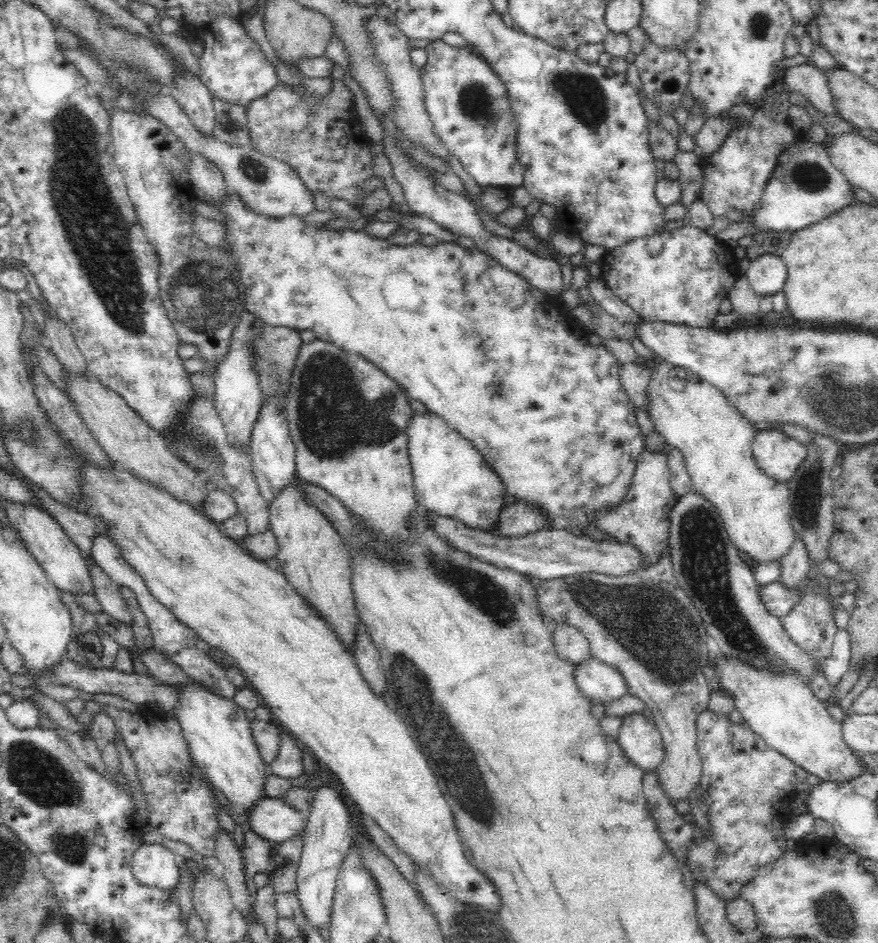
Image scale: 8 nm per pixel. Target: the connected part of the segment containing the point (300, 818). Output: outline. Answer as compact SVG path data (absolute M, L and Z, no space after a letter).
M264 797L248 812L249 828L275 844L302 836L306 815L283 798Z

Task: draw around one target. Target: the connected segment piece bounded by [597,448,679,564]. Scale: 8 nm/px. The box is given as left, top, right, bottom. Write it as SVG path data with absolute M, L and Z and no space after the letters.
M645 448L639 454L632 482L623 501L614 510L602 513L597 518L597 526L604 534L612 534L617 542L635 546L642 553L645 564L658 562L662 551L669 546L669 512L679 499L672 490L670 476L666 452Z

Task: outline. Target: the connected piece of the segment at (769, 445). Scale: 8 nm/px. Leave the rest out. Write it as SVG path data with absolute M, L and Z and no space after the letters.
M777 429L758 430L751 449L760 470L780 483L790 480L806 458L804 445Z

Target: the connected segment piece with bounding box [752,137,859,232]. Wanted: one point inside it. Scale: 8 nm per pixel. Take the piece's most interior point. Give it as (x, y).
(806, 187)

